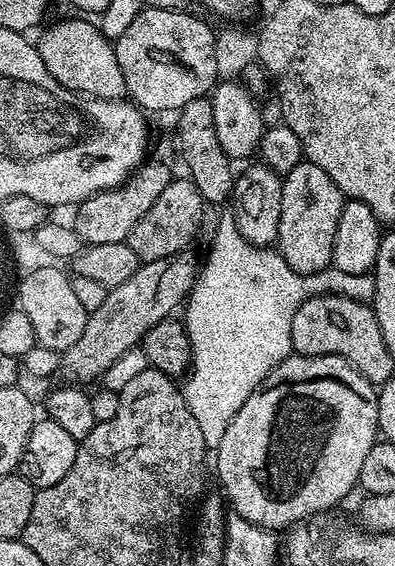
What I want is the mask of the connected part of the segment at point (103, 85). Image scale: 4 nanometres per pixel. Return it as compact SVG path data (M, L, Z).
M79 17L59 21L56 25L48 24L38 34L37 48L41 63L45 63L45 71L49 71L49 75L53 75L53 79L57 79L57 83L69 91L85 97L118 101L127 93L127 88L125 75L121 75L121 63L117 63L112 38L106 37L94 20Z

